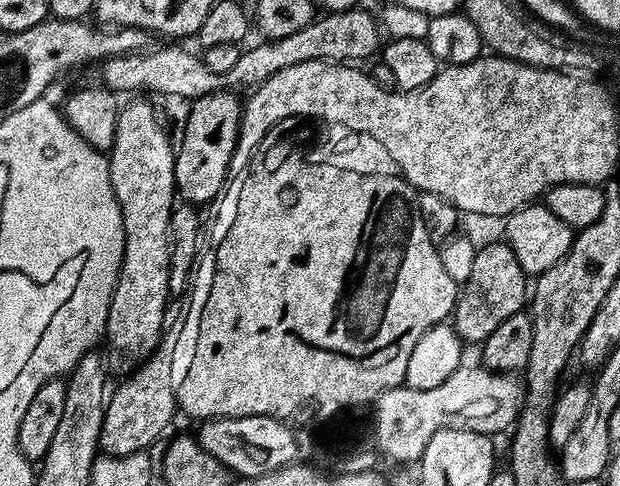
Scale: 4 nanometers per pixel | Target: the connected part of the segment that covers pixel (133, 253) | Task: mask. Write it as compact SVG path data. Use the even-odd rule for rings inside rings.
M134 101L119 110L115 137L109 158L109 175L113 191L121 207L121 219L125 231L125 251L120 275L113 291L106 320L105 341L114 353L120 353L119 369L126 373L144 360L153 350L154 354L119 387L109 394L105 404L106 414L98 443L103 454L112 456L132 455L133 452L149 450L150 444L175 420L176 413L170 409L170 341L161 341L166 325L164 311L170 303L170 221L171 211L176 204L174 179L174 145L162 125L153 105L146 101Z

